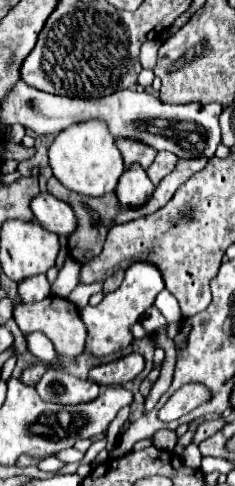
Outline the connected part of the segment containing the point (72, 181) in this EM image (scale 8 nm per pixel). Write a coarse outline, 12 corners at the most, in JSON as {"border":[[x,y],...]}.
{"border":[[100,120],[48,148],[54,176],[84,196],[114,192],[120,150]]}

